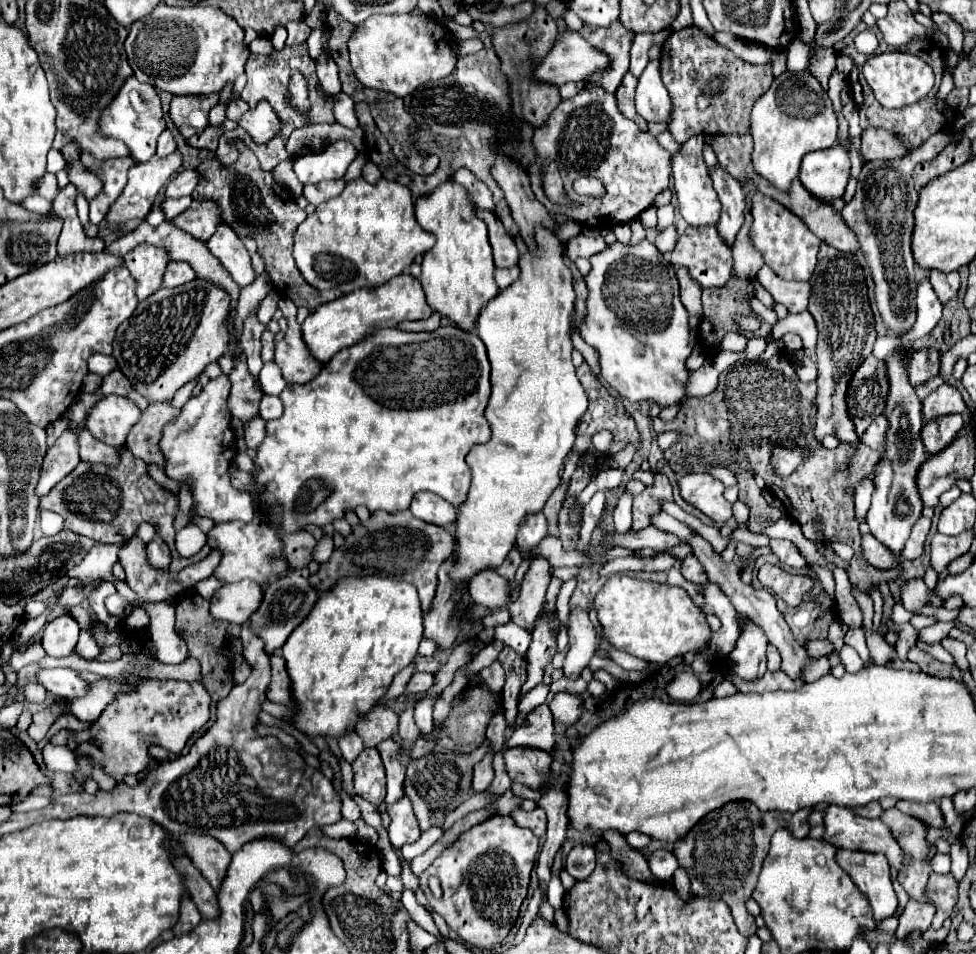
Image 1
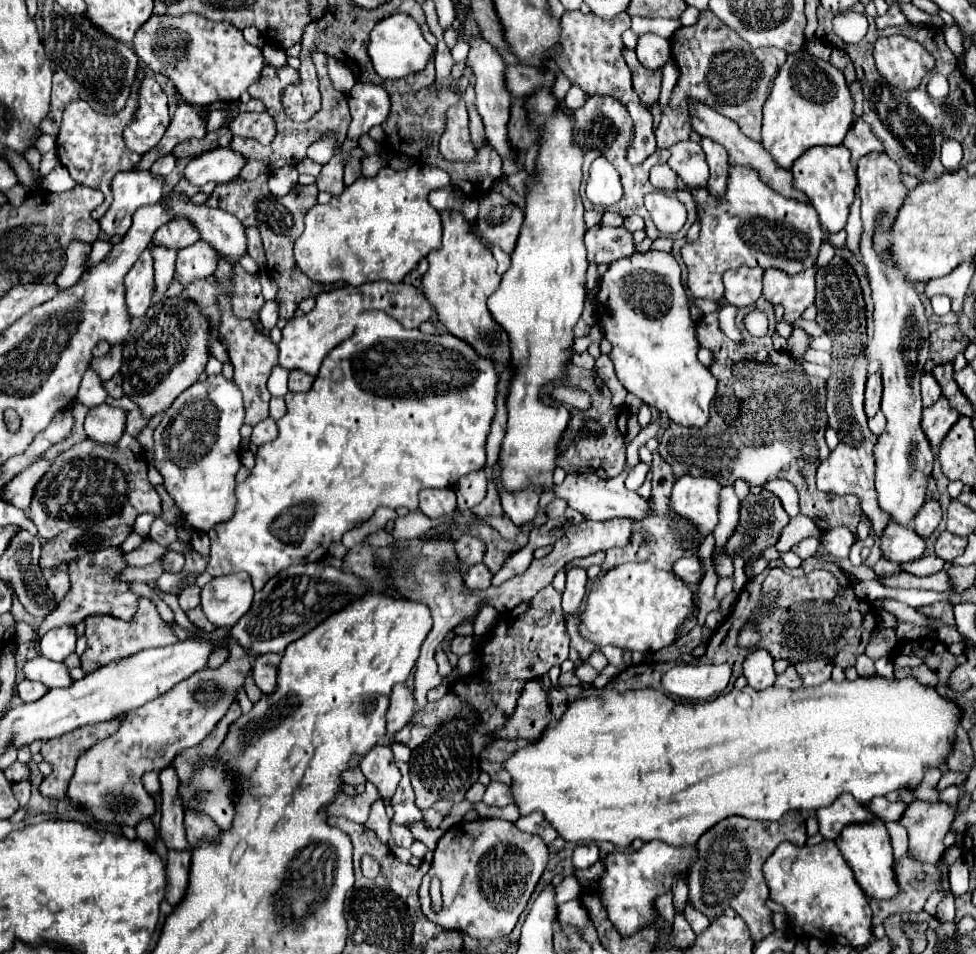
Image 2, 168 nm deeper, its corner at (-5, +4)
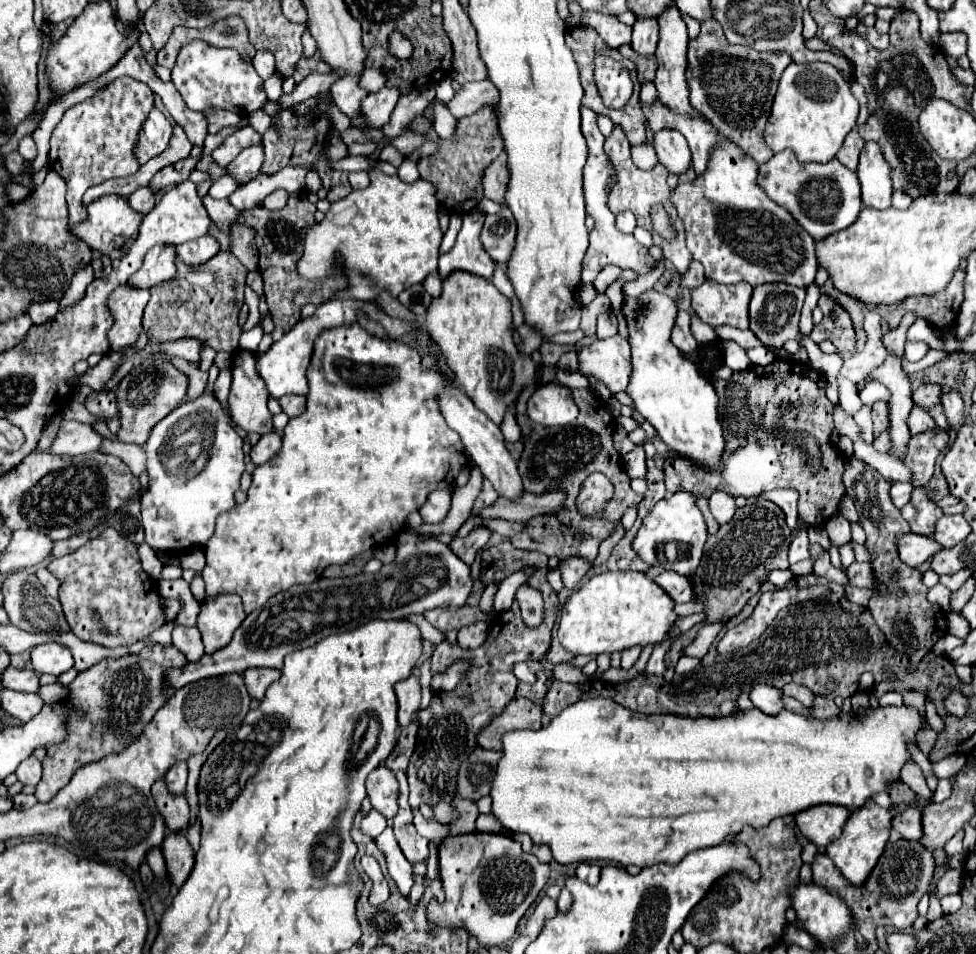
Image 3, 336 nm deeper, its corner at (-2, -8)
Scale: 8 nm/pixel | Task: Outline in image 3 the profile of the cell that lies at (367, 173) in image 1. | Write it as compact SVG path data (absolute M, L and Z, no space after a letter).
M352 172L352 174L348 174L348 180L350 180L350 186L352 186L354 190L366 188L368 182L370 182L370 178L368 178L366 172Z

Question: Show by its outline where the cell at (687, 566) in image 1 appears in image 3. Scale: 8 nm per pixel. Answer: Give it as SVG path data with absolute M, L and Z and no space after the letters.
M664 570L654 580L656 580L656 584L660 588L664 588L664 592L674 602L690 602L692 600L692 584L684 576L680 576L680 574L672 572L672 570Z

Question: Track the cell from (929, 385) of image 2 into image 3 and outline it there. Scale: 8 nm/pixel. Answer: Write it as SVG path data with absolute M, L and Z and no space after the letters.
M916 406L912 410L912 414L908 416L908 428L910 428L910 434L920 434L920 432L928 432L928 430L936 428L936 424L926 414L926 410L918 410L918 406Z

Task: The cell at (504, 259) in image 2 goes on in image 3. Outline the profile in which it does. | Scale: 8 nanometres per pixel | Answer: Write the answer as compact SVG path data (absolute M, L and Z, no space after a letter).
M474 210L470 214L464 214L462 218L464 218L462 230L458 234L454 248L448 254L440 256L438 276L444 280L454 270L462 270L462 272L470 272L470 274L476 274L482 278L490 278L494 272L494 264L480 242L484 214Z

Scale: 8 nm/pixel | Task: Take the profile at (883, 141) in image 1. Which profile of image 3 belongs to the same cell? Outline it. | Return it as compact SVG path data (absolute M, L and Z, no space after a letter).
M852 130L852 132L846 136L846 140L844 140L842 148L838 150L836 158L838 158L846 168L850 168L850 170L854 172L856 166L858 166L858 156L860 156L862 148L864 148L864 140L860 138L860 134L858 134L856 130Z

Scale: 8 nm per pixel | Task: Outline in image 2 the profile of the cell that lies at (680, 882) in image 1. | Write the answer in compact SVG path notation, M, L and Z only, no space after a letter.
M689 902L685 904L683 914L685 914L685 918L687 918L687 922L691 924L691 928L693 928L693 932L695 932L695 934L697 934L699 930L705 930L705 926L707 926L709 918L705 918L705 916L703 916L697 908L693 908Z

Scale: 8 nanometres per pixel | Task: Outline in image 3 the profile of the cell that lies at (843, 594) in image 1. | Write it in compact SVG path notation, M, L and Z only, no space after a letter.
M836 512L828 522L826 522L826 532L830 536L830 540L836 544L836 546L842 546L842 544L848 544L852 534L850 534L850 522L840 514Z

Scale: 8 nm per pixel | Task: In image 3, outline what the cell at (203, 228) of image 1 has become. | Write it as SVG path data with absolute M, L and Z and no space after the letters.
M154 246L152 250L148 250L142 268L128 278L128 286L152 288L158 282L172 280L176 276L174 260L176 260L174 246Z

